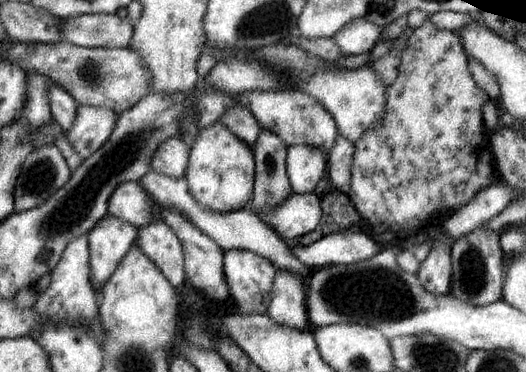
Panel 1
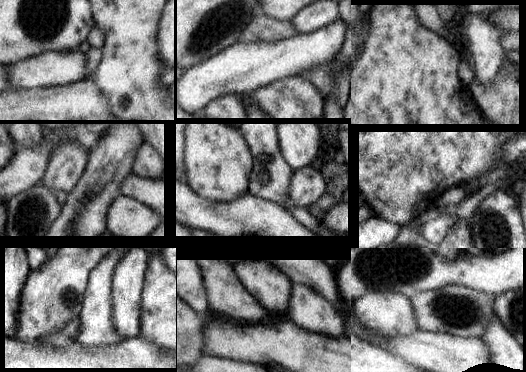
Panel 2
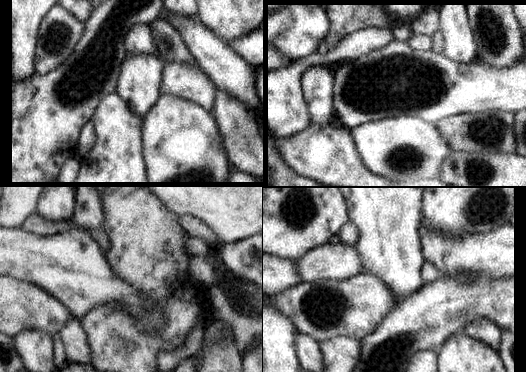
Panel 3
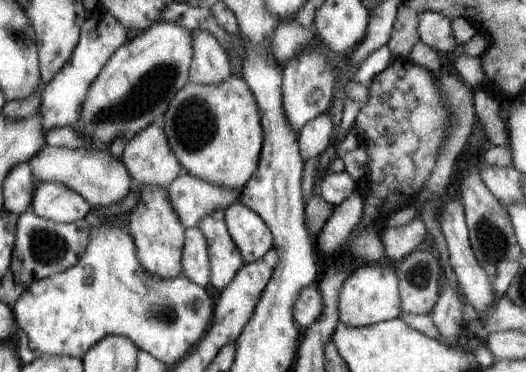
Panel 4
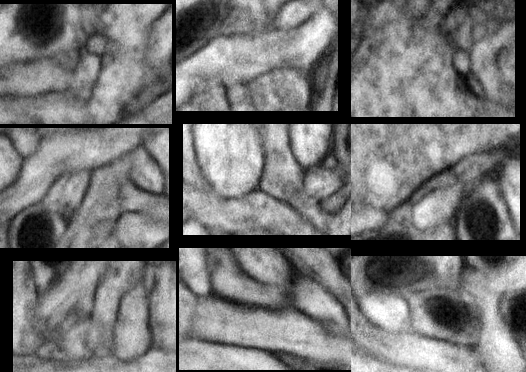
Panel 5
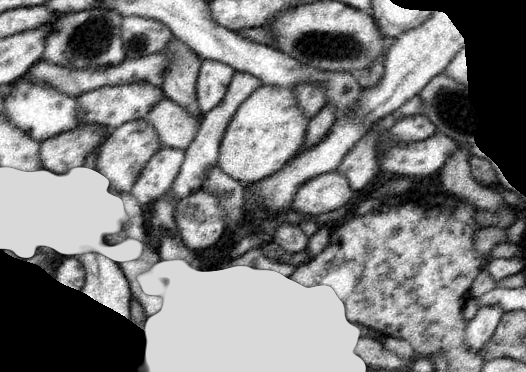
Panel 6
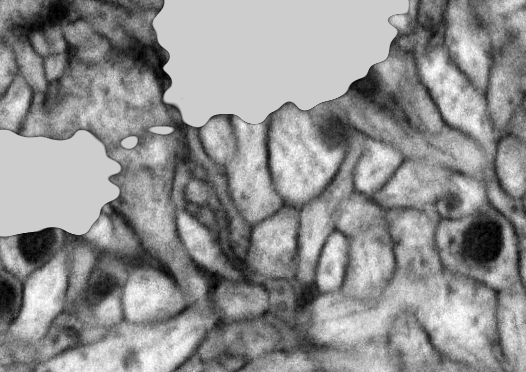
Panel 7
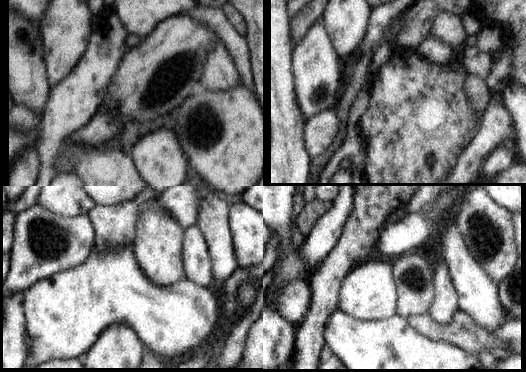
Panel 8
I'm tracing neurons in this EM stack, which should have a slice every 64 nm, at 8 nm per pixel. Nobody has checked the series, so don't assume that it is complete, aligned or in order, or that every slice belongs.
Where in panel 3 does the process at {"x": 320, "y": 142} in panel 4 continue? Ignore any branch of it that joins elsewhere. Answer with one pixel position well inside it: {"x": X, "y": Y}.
{"x": 35, "y": 348}

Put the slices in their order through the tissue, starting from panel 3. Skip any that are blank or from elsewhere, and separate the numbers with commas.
3, 1, 2, 5, 6, 7, 8, 4

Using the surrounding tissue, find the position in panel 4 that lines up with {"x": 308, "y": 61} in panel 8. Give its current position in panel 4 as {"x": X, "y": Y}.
{"x": 300, "y": 65}

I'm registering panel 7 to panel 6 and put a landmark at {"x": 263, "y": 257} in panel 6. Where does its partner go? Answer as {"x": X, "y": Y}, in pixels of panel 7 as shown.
{"x": 205, "y": 228}

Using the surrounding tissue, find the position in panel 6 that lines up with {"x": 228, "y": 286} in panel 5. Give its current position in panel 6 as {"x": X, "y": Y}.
{"x": 158, "y": 216}

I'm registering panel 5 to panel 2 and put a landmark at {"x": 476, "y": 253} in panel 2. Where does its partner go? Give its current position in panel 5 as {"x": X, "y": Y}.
{"x": 479, "y": 260}

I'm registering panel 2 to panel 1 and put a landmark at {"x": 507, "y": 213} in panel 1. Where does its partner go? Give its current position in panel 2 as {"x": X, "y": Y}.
{"x": 515, "y": 163}

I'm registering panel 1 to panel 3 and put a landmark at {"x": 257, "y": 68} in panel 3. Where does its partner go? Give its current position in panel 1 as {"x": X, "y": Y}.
{"x": 230, "y": 253}

